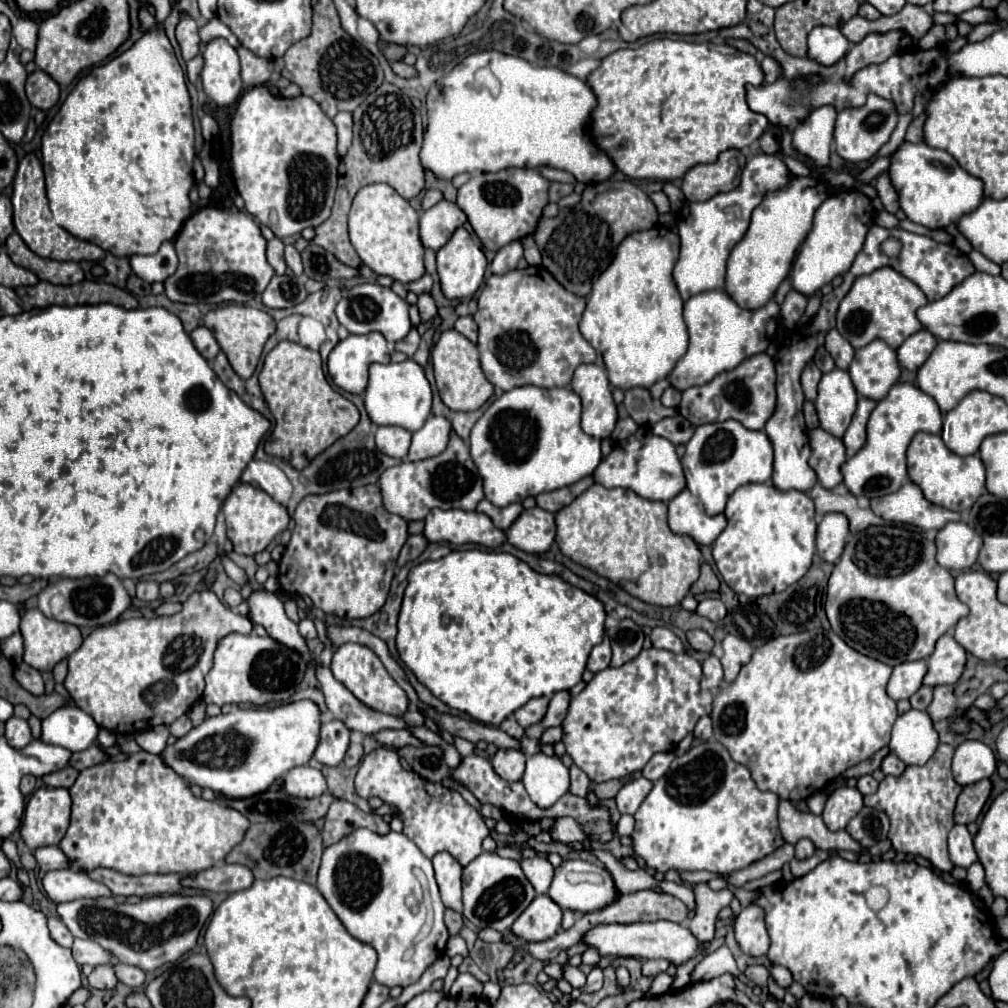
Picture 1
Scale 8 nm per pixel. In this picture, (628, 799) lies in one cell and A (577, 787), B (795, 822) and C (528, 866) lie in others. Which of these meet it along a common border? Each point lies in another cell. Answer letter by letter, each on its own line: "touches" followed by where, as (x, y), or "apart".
A: apart
B: apart
C: apart

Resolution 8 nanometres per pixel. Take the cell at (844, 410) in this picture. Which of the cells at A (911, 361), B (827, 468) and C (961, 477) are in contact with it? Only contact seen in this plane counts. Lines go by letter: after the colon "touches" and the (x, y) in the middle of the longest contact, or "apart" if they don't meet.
A: apart
B: touches (829, 433)
C: apart

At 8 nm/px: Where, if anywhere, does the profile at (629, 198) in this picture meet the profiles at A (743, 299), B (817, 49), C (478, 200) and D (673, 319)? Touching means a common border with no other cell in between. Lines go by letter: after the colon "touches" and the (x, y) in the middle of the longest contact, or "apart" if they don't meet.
A: apart
B: apart
C: touches (537, 224)
D: touches (616, 251)

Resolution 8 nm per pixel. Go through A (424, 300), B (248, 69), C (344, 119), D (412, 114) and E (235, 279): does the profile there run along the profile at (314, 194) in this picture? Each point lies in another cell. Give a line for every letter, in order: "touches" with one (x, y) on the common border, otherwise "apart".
A: apart
B: touches (257, 85)
C: touches (336, 139)
D: touches (334, 195)
E: touches (251, 217)

